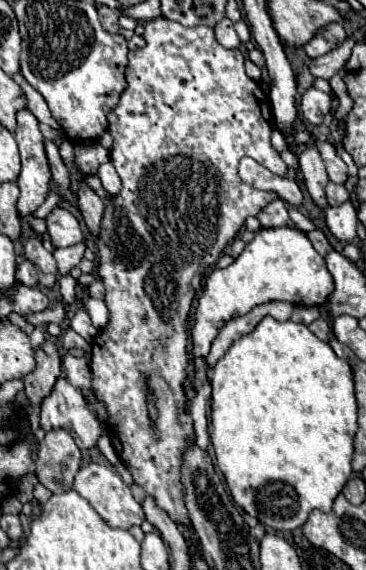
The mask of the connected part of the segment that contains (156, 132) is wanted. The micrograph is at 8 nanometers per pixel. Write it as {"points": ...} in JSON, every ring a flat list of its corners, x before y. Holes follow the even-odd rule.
{"points":[[157,17,145,23,145,47,141,47,139,51,131,51,129,53,129,65,127,65,127,89,121,93,119,103,107,113,107,131,113,137,113,149,109,153,113,167,117,169,119,177,121,177,121,193,119,205,115,205,111,201,111,205,105,207,105,215,101,221,101,231,97,237,97,251,99,251,99,277,105,285,105,303,109,307,109,321,107,325,97,333,97,337,93,339,93,359,91,359,91,373,93,373,93,391,99,397,99,401,105,403,107,407,107,429,111,435,111,443,119,455,119,459,129,467,133,481,143,487,147,491,147,495,151,495,157,503,159,509,163,509,177,525,185,525,189,527,189,543,193,545,195,551,199,551,201,543,199,537,195,533,195,529,191,529,191,521,189,521,189,513,185,509,185,491,183,491,183,483,181,483,181,459,183,453,187,451,187,447,191,447,195,443,195,431,193,431,193,419,187,411,187,399,185,399,185,391,183,391,183,383,187,377,187,345,189,345,189,333,187,333,187,325,189,325,189,311,191,311,191,303,197,295,197,291,201,289,203,283,203,275,207,273,207,269,217,263,217,259,221,257,223,249,227,247,229,241,233,241,241,227,245,217,249,215,257,215,267,203,275,201,279,195,273,191,259,191,249,187,247,183,243,183,237,175,237,165,241,161,241,157,253,157,257,163,261,163,263,167,267,167,271,173,285,177,287,175,287,165,283,163,283,159,279,157,279,153,271,147,271,129,273,129,273,121,271,121,271,109,269,109,269,99,263,93,263,89,251,81,245,75,245,67,243,67,243,55,239,49,225,49,215,41,213,29,205,27,205,25,197,25,197,27,183,27,177,21,165,19,165,17],[147,391,151,391,155,395,155,409,157,409,157,421,153,423,149,417,149,407,147,407]]}

